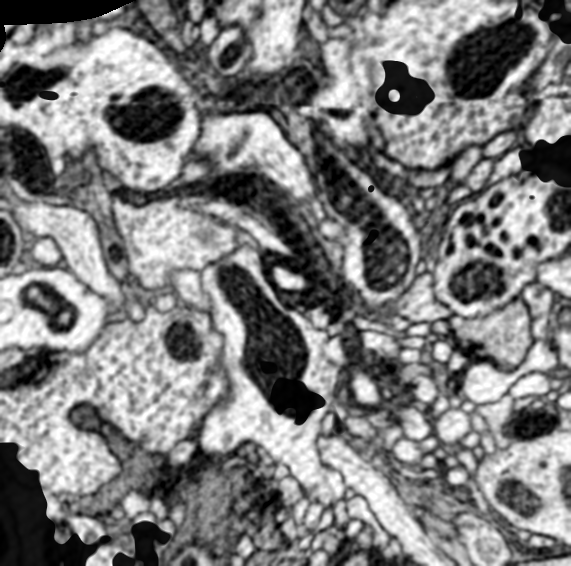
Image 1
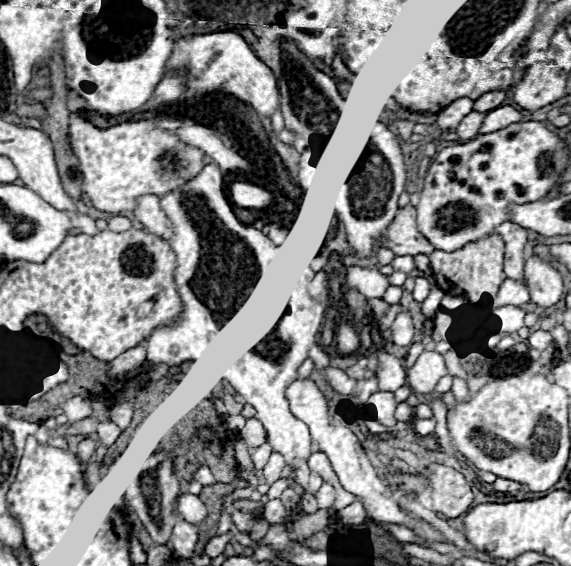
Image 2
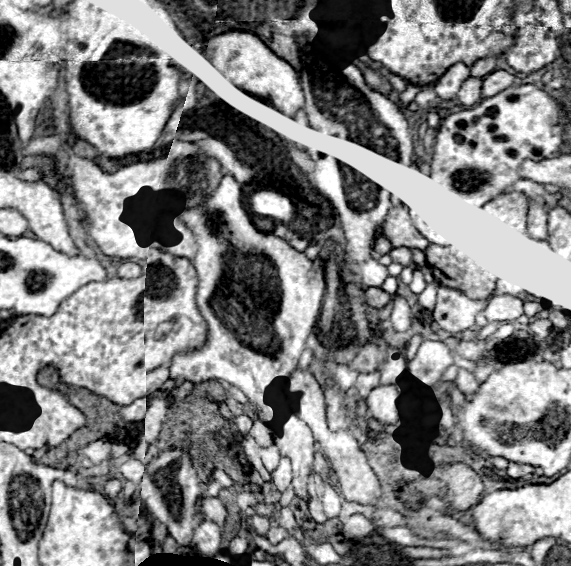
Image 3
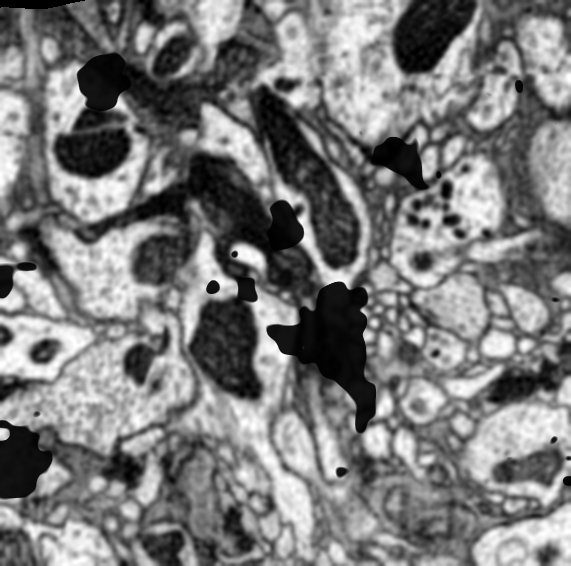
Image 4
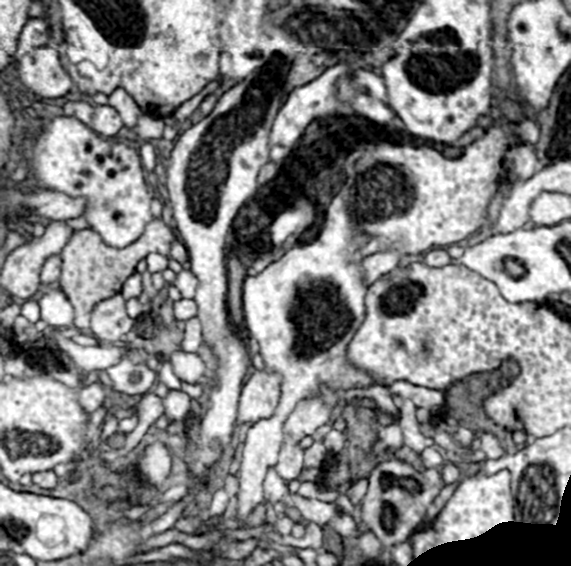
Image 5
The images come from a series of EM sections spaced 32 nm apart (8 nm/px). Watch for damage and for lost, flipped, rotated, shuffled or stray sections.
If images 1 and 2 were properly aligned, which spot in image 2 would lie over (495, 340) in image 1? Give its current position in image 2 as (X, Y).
(470, 275)

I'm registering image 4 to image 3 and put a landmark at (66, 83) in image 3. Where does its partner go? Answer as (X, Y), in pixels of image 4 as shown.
(41, 156)

